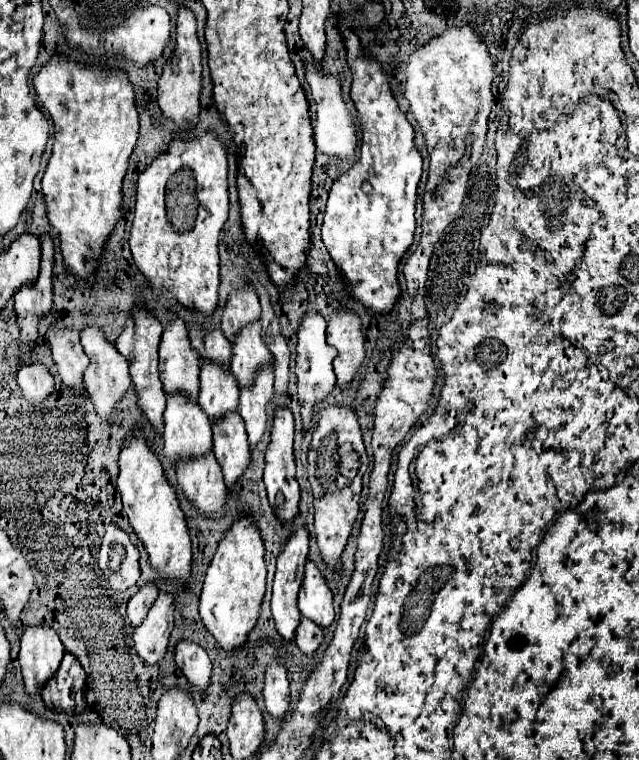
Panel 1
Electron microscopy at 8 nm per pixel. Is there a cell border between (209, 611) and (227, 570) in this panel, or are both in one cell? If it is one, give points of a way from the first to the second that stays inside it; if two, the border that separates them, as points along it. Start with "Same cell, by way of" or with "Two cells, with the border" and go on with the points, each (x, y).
Same cell, by way of (207, 611)

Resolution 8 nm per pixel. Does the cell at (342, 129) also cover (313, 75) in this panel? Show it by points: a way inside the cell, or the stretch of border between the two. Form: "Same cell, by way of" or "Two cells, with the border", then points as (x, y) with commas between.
Same cell, by way of (339, 120)

